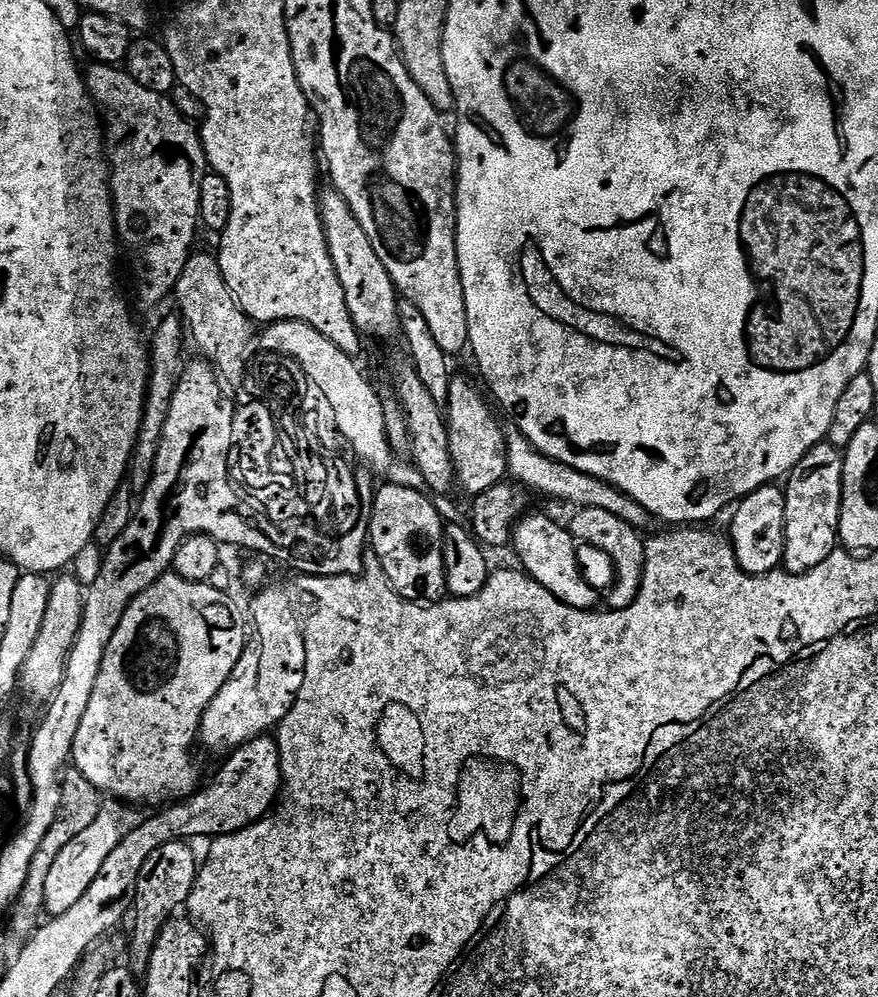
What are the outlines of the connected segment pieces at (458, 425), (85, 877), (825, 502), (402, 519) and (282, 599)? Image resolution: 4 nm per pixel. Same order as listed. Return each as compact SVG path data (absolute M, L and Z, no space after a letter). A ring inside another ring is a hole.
M453 375L446 405L450 454L456 471L456 484L464 487L472 498L505 483L509 475L508 440L504 437L504 428L499 418L492 413L493 405L486 399L485 393L481 392L466 377Z
M104 802L100 805L98 818L94 818L91 826L86 826L74 842L62 849L62 854L54 858L54 866L50 866L50 874L46 877L44 891L44 910L49 917L65 914L70 906L77 904L78 898L86 893L90 884L99 876L102 864L110 852L142 821L141 809L127 802Z
M830 443L815 444L786 477L786 546L784 547L783 571L791 576L805 576L814 566L822 566L832 552L837 551L842 514L842 490L844 489L844 454Z
M391 482L375 491L370 507L372 516L368 525L368 540L373 555L383 568L392 588L404 600L413 602L439 603L445 599L447 588L445 586L445 559L442 558L442 546L444 545L444 518L441 518L432 499L421 489L406 486L398 486Z
M264 586L255 593L252 600L252 616L250 612L250 631L246 636L244 653L234 666L230 678L218 690L218 694L204 711L200 719L198 733L199 743L205 744L212 752L231 753L241 748L254 738L271 733L286 718L288 711L298 698L298 690L302 690L302 678L306 670L306 646L304 645L304 629L301 613L296 613L296 604L292 596L284 588L268 588Z

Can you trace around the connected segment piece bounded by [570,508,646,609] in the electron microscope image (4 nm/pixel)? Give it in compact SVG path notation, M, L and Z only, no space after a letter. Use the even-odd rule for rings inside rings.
M582 508L571 513L572 524L570 531L572 539L581 545L589 544L592 548L597 548L600 552L605 552L612 559L612 564L616 567L616 581L612 584L608 596L606 592L606 604L609 609L625 608L638 598L638 590L642 586L642 574L644 573L644 545L645 537L618 514L610 514L610 510L598 510L597 508Z

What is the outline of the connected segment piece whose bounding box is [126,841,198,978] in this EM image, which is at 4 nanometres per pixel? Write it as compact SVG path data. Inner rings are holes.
M185 841L160 846L143 862L141 873L138 874L134 903L136 921L132 924L132 937L129 935L126 940L126 964L134 970L137 977L143 978L148 975L150 956L160 932L175 915L174 910L178 907L181 909L187 903L197 871L197 860Z

